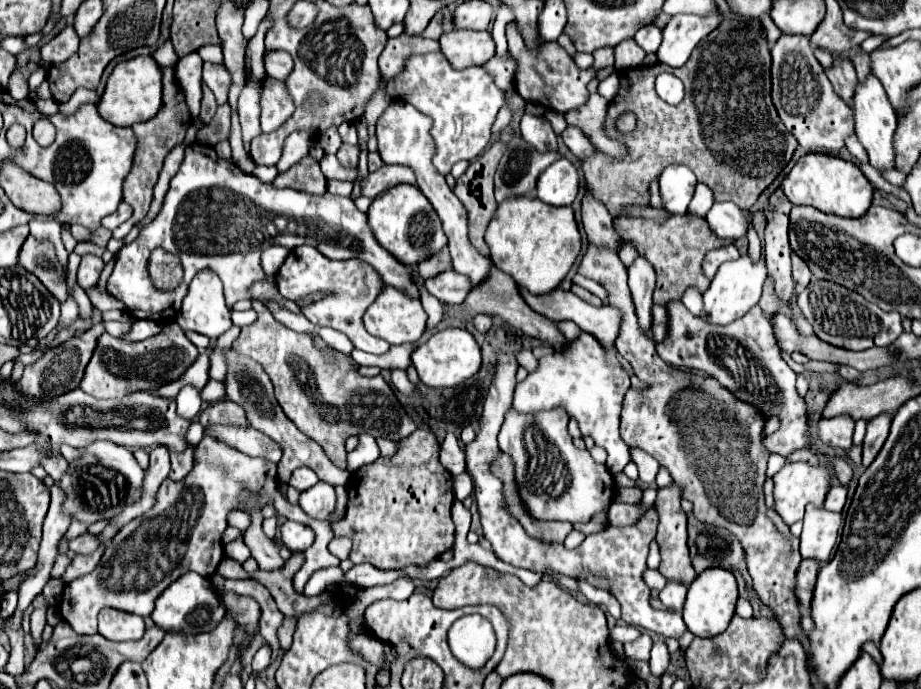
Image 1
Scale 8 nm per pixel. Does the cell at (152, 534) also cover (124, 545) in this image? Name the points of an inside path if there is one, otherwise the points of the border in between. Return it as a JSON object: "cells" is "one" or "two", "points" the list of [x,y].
{"cells":"one","points":[[140,546]]}

